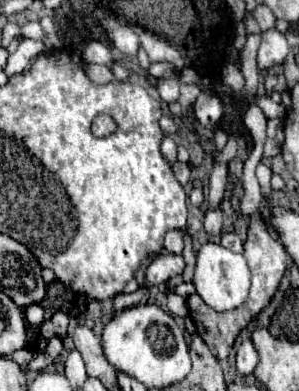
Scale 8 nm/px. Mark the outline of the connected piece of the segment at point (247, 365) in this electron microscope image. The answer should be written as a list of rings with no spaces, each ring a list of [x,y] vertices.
[[[244,339],[238,347],[238,353],[236,353],[236,367],[238,367],[238,375],[248,375],[254,371],[258,363],[258,353],[252,345],[250,339]]]

